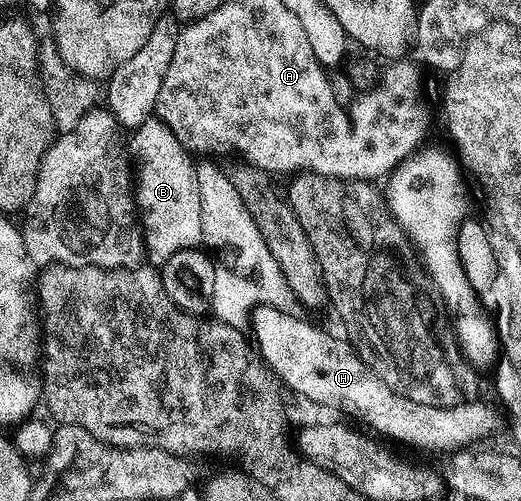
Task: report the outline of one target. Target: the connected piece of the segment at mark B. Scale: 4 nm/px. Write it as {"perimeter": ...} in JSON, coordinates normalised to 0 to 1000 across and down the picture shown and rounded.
{"perimeter":[[[286,238],[251,259],[242,295],[257,323],[257,383],[265,447],[276,467],[276,501],[282,519],[294,531],[307,533],[319,517],[326,517],[326,509],[334,509],[334,501],[382,491],[392,471],[384,391],[376,371],[378,331],[369,329],[370,307],[357,299],[357,291],[340,277],[334,261],[326,261],[326,253],[319,253],[319,246],[305,238]]]}

